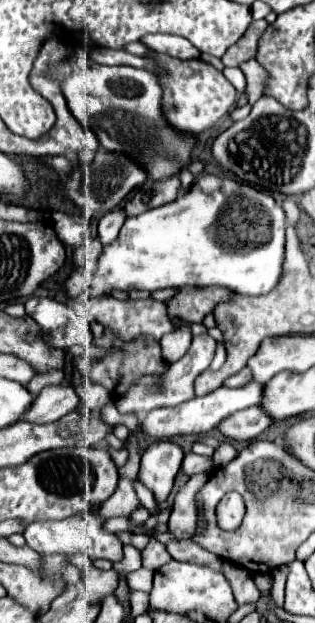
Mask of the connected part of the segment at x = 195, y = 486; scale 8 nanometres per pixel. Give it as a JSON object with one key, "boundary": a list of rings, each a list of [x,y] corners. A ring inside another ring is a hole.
{"boundary":[[[193,475],[179,489],[174,499],[168,531],[162,533],[155,529],[143,529],[143,533],[149,535],[149,537],[154,537],[161,543],[167,543],[167,539],[171,539],[171,537],[175,537],[175,539],[192,539],[197,524],[195,493],[205,485],[205,481],[207,481],[207,475]]]}

